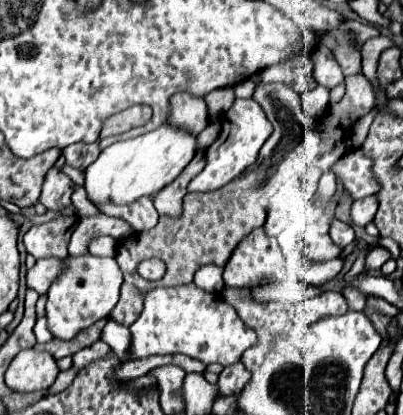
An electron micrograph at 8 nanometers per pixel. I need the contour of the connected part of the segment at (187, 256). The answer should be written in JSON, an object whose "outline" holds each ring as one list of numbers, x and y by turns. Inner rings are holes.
{"outline":[[259,83,255,87,253,99,263,107,267,119,273,123,273,133,263,145,259,161,255,161,255,165,247,169,243,177,237,177,233,185,225,185,223,189,211,193,187,193,179,221,171,217,159,217,159,223,147,235,133,233,119,243,115,259,123,271,123,285,119,303,111,311,111,317,115,317,121,325,129,327,137,319,143,309,141,293,145,293,145,289,193,283,195,271,209,263,223,267,239,239,265,223,265,205,269,197,283,183,285,175,301,165,301,155,305,153,303,141,311,139,315,129,315,121,303,115,301,95,285,83],[151,257,163,257,163,261,167,261,167,273,159,281,139,279,139,263]]}

